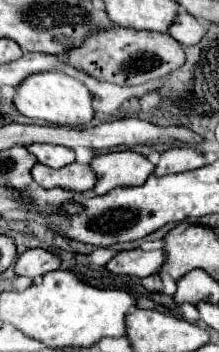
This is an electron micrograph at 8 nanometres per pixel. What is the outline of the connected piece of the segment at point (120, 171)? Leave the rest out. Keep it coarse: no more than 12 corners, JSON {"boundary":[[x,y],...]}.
{"boundary":[[133,150],[95,156],[93,192],[141,186],[155,164]]}

